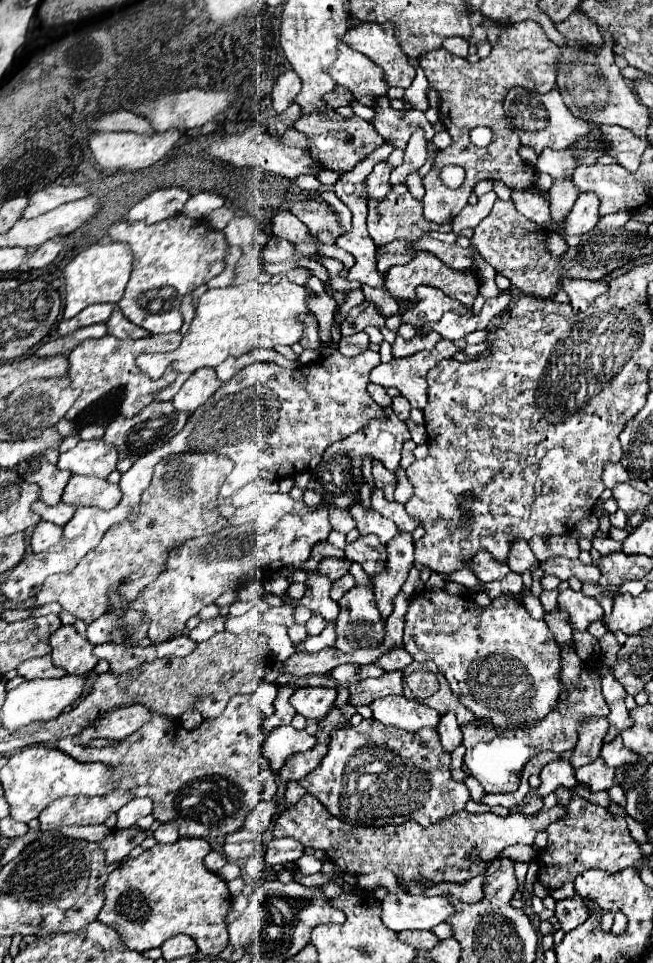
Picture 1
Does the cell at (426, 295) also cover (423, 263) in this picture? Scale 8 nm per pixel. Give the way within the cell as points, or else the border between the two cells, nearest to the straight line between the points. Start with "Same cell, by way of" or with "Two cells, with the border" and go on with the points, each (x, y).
Two cells, with the border (401, 314), (407, 309), (407, 305), (415, 301), (415, 289), (419, 285), (439, 288), (446, 296), (455, 299), (455, 301), (460, 301), (464, 306)

